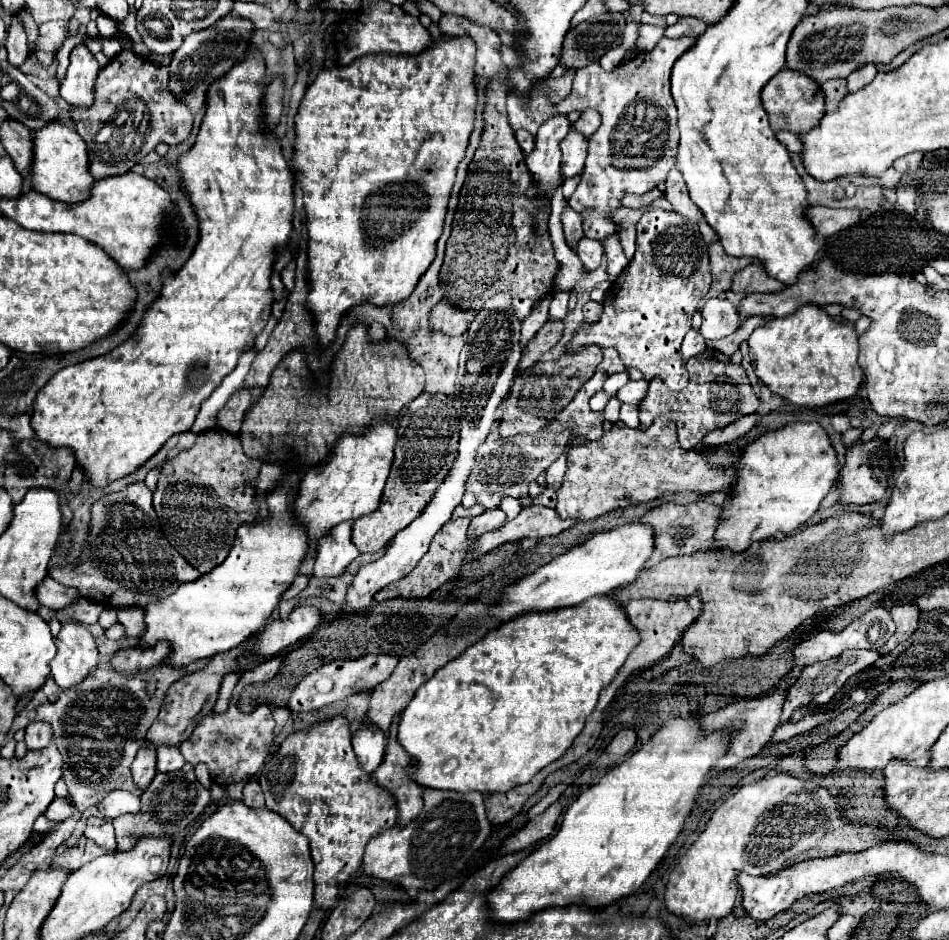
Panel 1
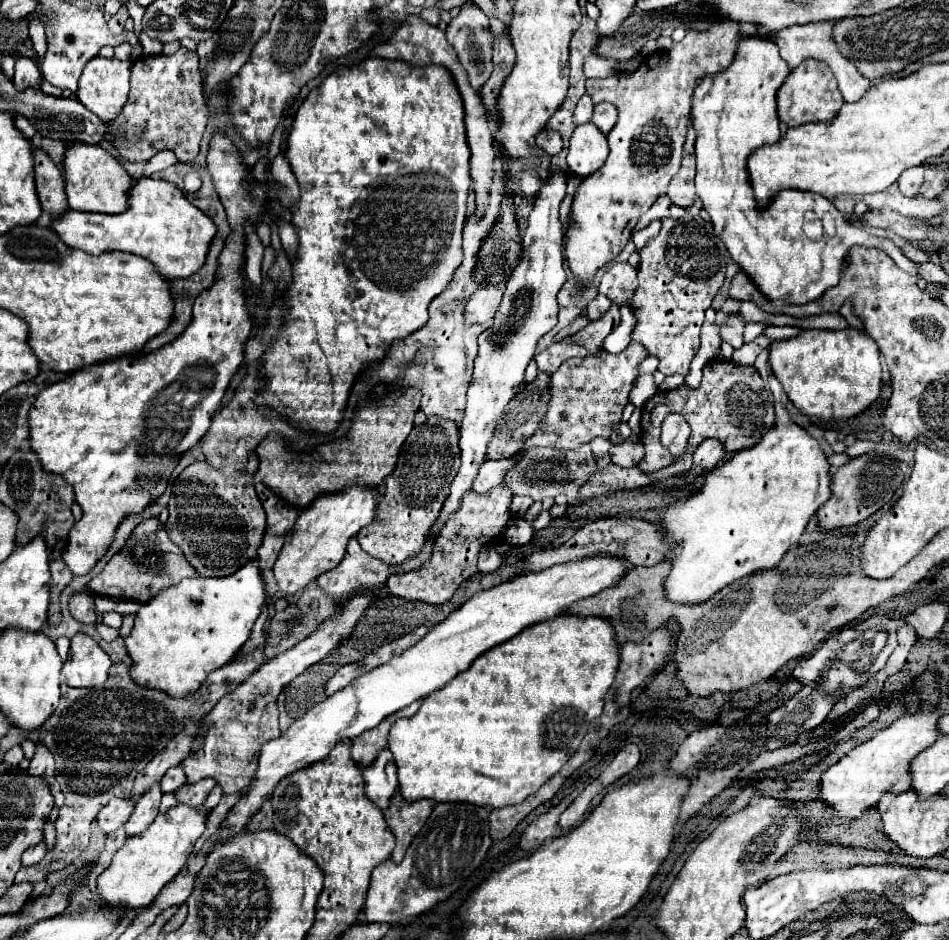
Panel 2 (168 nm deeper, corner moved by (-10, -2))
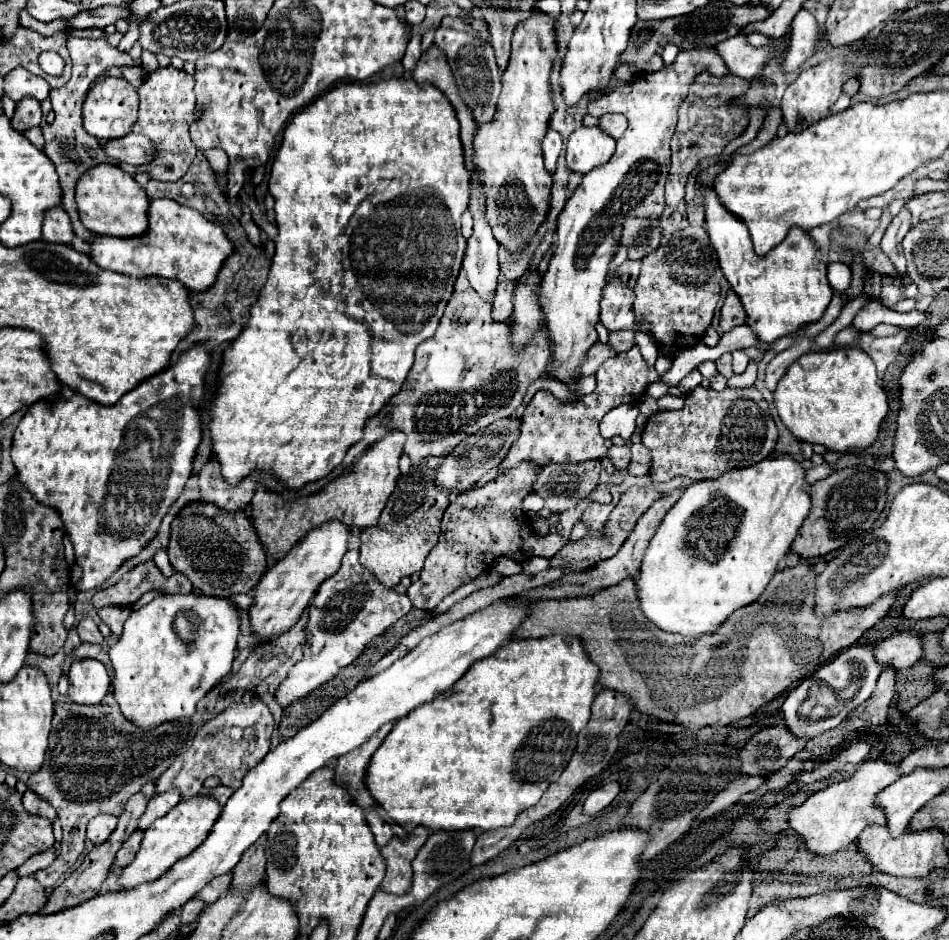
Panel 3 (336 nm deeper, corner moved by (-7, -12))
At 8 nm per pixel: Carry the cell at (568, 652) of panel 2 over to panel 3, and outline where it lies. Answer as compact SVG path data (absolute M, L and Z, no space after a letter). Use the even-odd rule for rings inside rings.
M544 636L544 638L526 638L526 640L512 640L502 646L496 654L476 662L470 666L470 670L452 686L448 694L440 694L434 698L434 702L422 704L418 710L412 710L412 714L404 716L396 726L390 730L382 746L376 750L372 756L372 762L368 766L368 788L376 802L394 818L396 824L406 828L408 832L412 826L428 826L430 830L466 830L466 828L478 828L478 830L494 830L494 828L504 828L512 826L516 816L522 810L532 808L548 784L556 782L560 778L560 772L572 758L578 742L578 732L588 724L588 718L592 718L592 702L596 698L598 686L596 678L600 678L600 670L596 670L596 664L584 654L584 644L580 638L568 638L568 636Z

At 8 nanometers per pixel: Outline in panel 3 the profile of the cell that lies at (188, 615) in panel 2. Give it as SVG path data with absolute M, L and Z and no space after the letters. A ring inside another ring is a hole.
M192 592L156 596L150 604L130 614L120 640L108 652L114 666L114 696L122 714L144 730L168 720L194 716L198 700L230 672L238 638L240 614L232 600L204 594L196 596Z

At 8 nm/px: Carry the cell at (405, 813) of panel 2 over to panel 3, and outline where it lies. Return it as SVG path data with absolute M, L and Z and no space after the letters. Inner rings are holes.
M416 826L404 838L392 836L388 846L382 846L380 852L386 860L386 876L382 880L382 888L392 894L406 894L412 886L412 860L418 850L426 842L430 830L426 826Z

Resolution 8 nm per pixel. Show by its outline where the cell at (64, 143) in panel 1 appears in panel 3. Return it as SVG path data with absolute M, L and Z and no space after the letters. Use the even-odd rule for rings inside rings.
M100 164L86 170L76 182L76 204L80 222L94 234L130 238L140 236L148 228L148 196L134 178L114 164Z

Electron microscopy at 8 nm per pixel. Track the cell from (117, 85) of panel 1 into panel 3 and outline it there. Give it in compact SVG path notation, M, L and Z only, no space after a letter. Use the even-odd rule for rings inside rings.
M174 66L148 72L146 78L142 80L138 88L140 110L138 120L132 124L132 134L144 134L146 138L150 138L150 142L156 148L156 154L152 162L136 168L140 174L148 174L150 178L160 182L178 182L188 172L198 152L188 136L188 126L194 122L194 106L196 106L192 86L194 86L194 74L188 74L186 70L178 70Z

